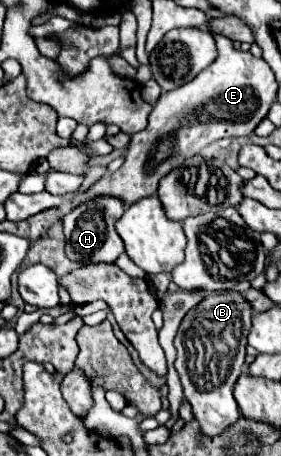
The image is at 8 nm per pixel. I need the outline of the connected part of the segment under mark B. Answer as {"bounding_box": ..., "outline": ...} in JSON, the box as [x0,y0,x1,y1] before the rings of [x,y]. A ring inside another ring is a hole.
{"bounding_box":[174,291,252,437],"outline":[[[212,291],[182,319],[176,345],[174,367],[184,387],[184,397],[192,405],[192,413],[200,429],[208,437],[222,435],[240,419],[240,409],[234,399],[234,385],[242,375],[246,337],[252,327],[252,305],[238,291]],[[236,359],[236,361],[232,361]],[[212,363],[212,369],[208,367]]]}

